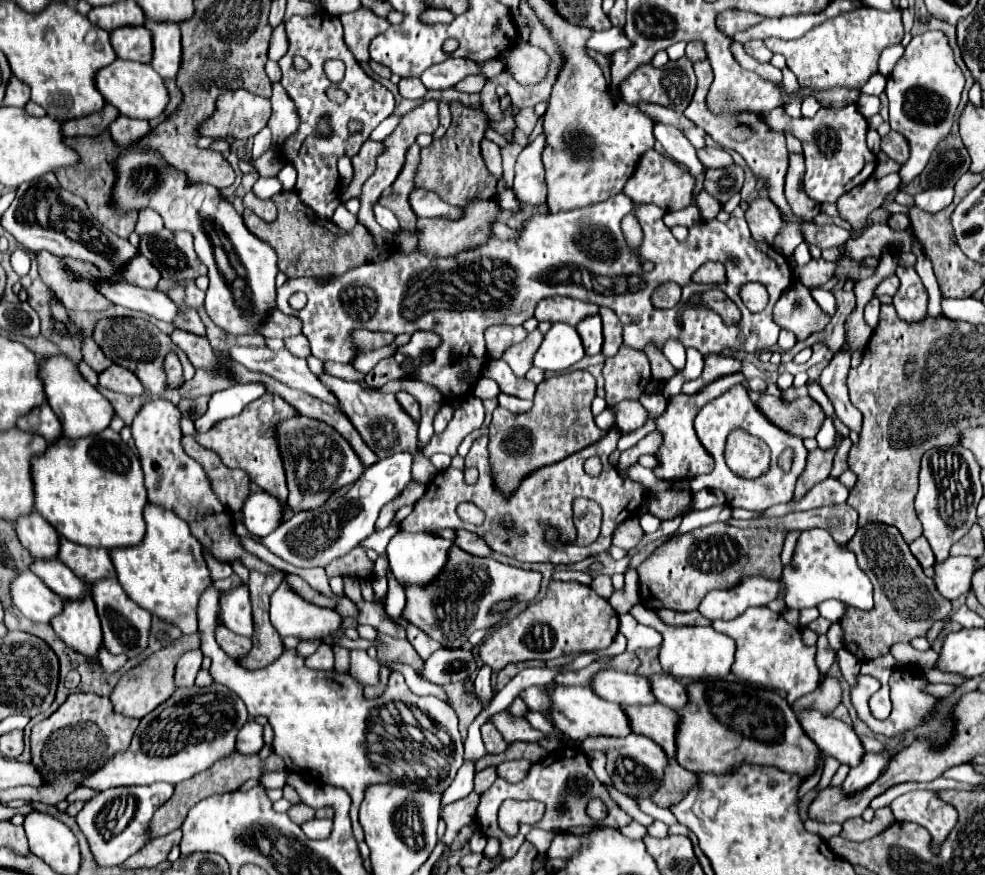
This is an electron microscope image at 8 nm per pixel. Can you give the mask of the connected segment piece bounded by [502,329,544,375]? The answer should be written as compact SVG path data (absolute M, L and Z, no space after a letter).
M536 329L532 333L528 333L528 337L518 343L518 345L512 345L510 349L504 351L502 359L510 365L510 369L516 373L516 375L526 375L532 367L532 357L536 355L536 349L542 345L542 333Z

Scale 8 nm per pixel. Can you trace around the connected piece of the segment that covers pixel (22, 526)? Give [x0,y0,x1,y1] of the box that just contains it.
[16,511,60,559]

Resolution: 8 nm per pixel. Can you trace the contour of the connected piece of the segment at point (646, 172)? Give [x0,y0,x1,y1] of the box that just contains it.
[624,149,696,211]

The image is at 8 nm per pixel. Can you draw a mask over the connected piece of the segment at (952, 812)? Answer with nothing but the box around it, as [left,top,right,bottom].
[890,791,958,851]

